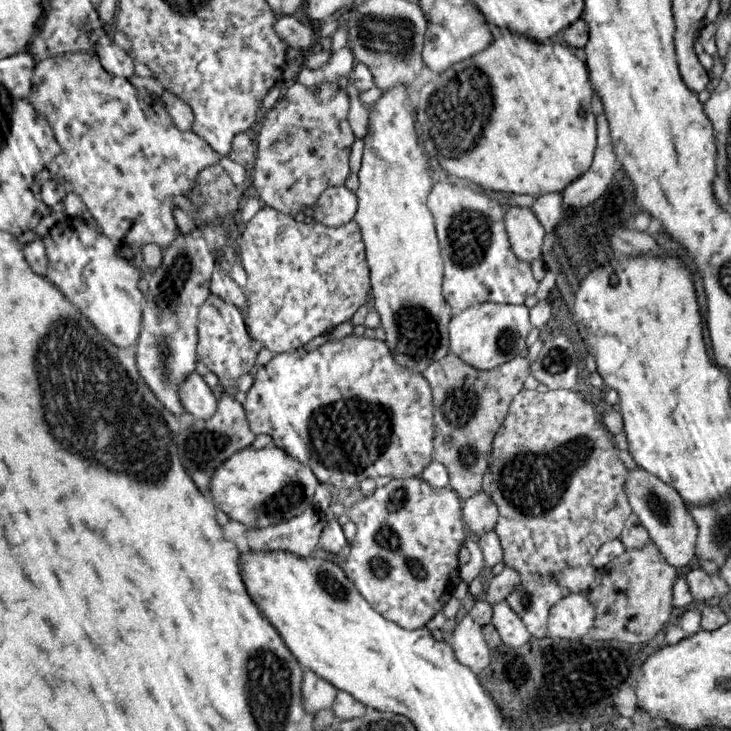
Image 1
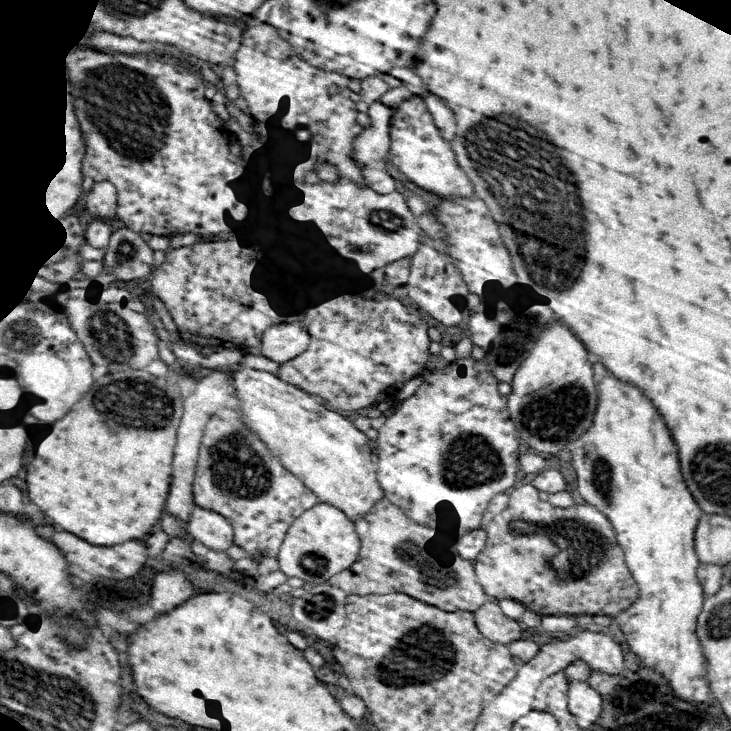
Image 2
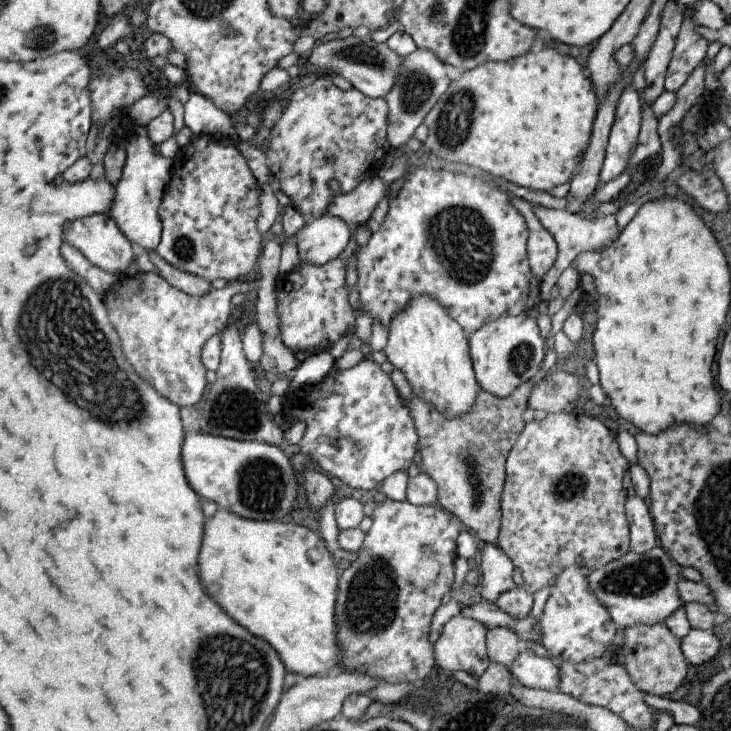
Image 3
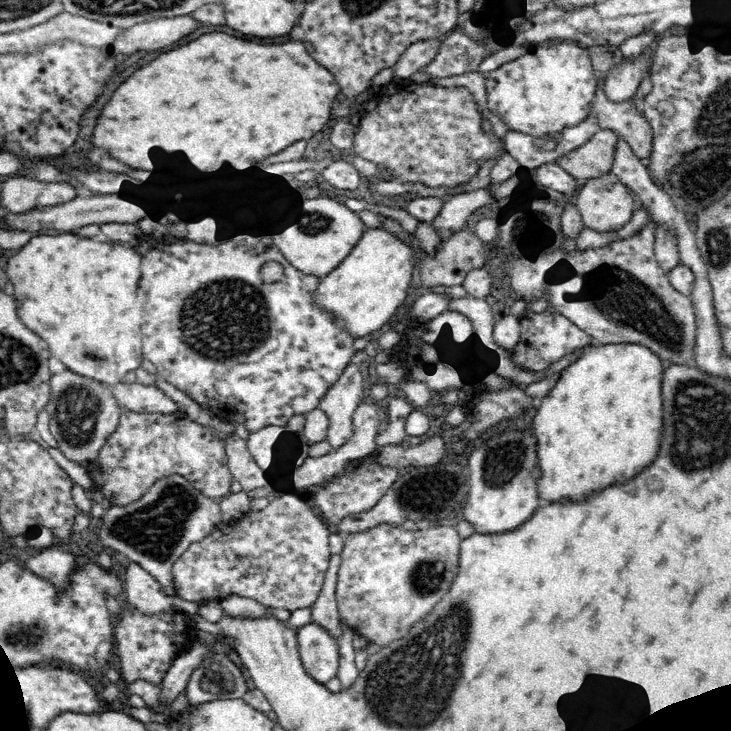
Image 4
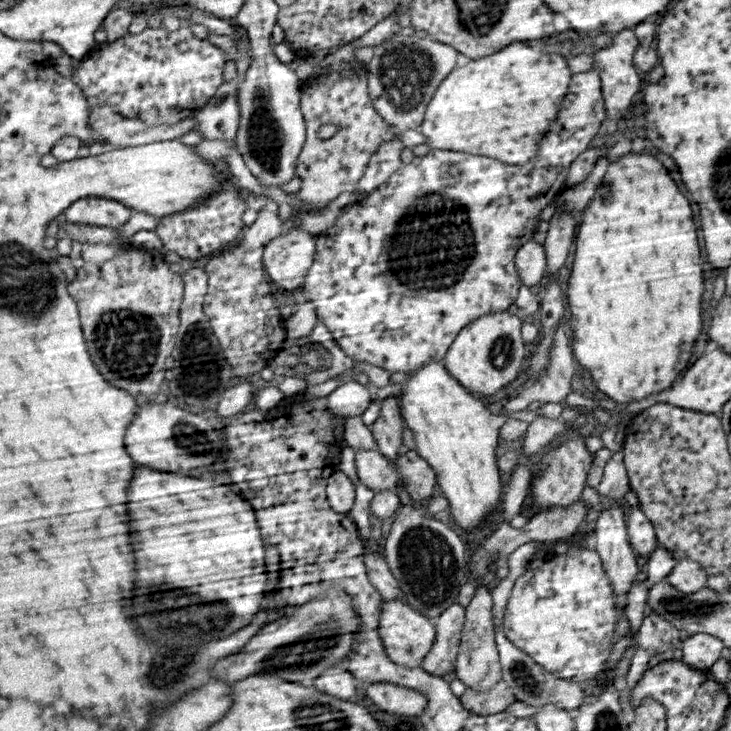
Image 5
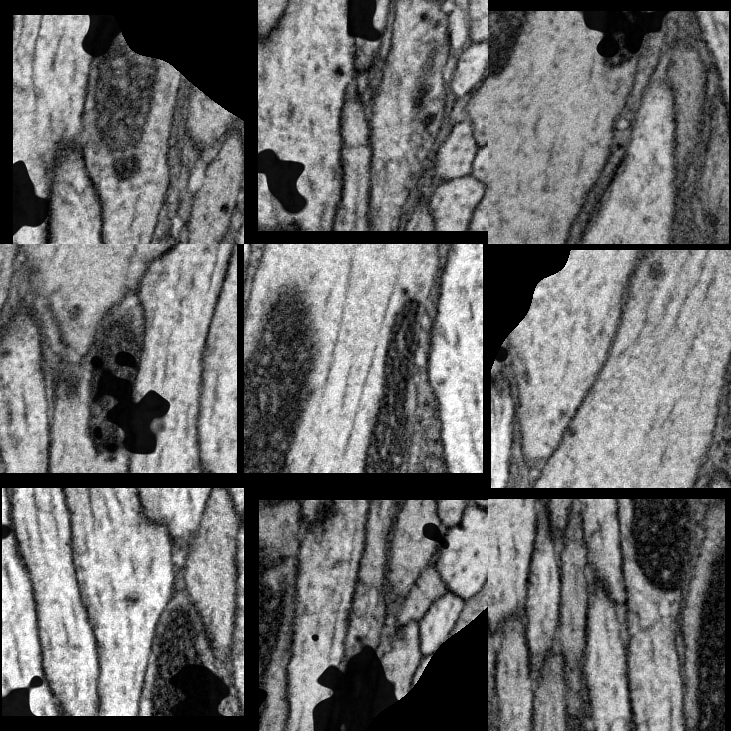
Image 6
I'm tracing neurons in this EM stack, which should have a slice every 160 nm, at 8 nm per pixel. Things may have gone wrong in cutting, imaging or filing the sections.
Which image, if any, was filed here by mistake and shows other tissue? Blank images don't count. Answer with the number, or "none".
6

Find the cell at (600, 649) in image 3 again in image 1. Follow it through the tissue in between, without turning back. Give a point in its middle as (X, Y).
(569, 619)

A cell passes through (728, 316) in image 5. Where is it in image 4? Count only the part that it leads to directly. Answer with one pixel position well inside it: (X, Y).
(151, 36)

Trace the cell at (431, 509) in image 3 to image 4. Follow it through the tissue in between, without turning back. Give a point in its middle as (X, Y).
(620, 293)

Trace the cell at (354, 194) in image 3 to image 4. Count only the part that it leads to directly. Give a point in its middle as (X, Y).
(245, 469)

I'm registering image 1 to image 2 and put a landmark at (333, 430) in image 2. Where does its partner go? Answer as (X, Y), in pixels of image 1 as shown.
(381, 302)

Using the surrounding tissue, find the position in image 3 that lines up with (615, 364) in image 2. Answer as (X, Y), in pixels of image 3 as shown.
(207, 529)

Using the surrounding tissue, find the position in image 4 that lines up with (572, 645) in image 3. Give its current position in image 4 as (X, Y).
(572, 86)

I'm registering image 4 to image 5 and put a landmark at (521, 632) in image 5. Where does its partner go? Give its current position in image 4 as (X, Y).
(568, 118)

